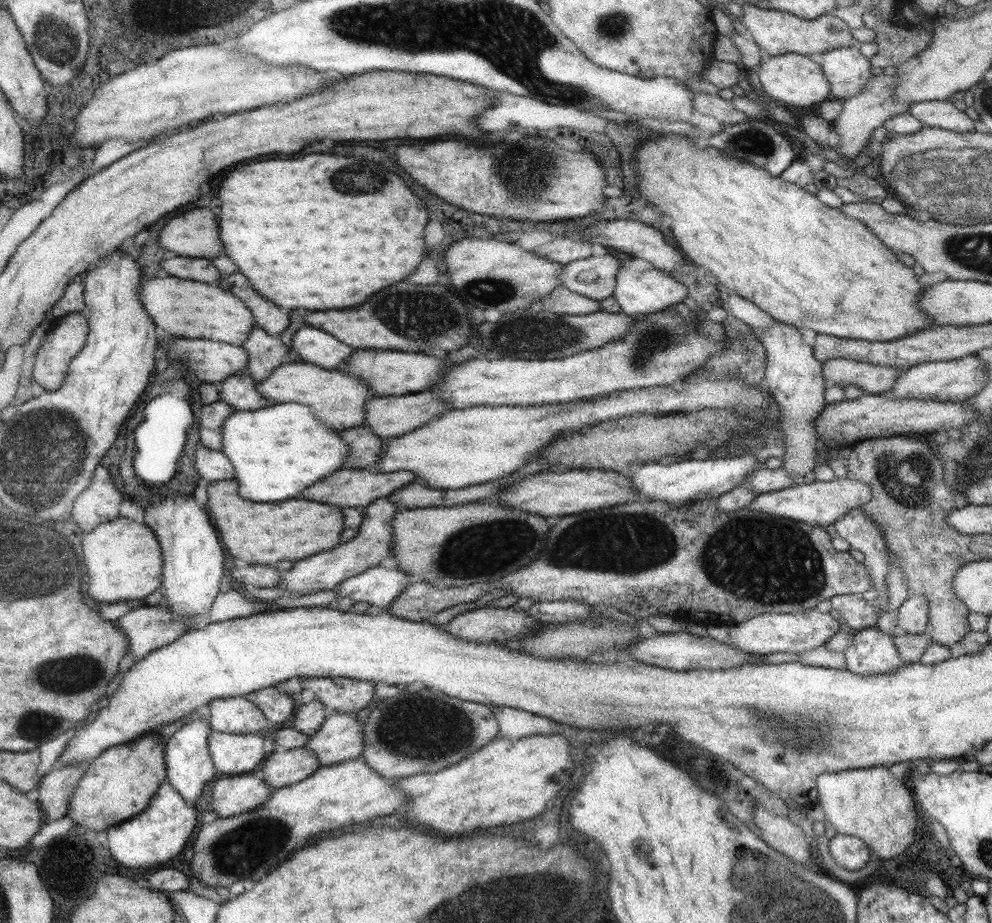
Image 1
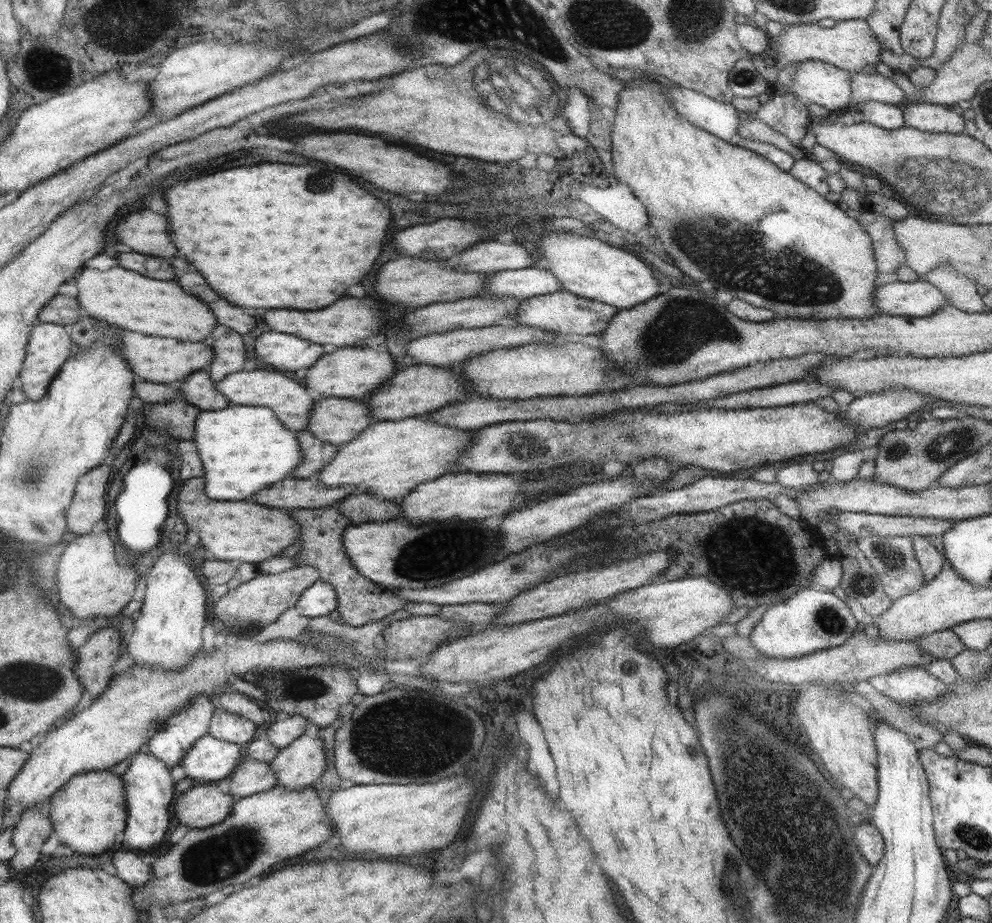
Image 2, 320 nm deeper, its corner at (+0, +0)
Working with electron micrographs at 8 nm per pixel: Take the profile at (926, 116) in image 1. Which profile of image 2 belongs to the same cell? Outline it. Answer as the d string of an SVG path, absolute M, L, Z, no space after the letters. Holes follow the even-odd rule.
M911 102L901 105L904 126L923 133L960 134L966 116L959 116L951 107Z

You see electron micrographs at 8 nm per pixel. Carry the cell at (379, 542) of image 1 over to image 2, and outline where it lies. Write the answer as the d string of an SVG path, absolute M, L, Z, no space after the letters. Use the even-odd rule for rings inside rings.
M293 566L277 574L257 572L250 580L242 581L220 596L218 600L213 601L211 612L214 618L218 618L223 623L223 636L245 633L245 631L257 632L277 621L279 614L294 606L301 591L317 580L318 572L312 566Z

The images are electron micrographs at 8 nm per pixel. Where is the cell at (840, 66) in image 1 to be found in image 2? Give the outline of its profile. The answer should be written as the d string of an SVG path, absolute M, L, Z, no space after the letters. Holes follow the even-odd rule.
M850 73L851 100L848 106L857 106L867 101L877 101L888 105L903 105L907 98L892 79L879 73Z

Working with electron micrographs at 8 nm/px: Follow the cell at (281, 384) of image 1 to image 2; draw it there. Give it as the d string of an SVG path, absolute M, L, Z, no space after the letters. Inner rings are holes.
M255 369L252 371L235 371L226 374L222 379L214 382L214 387L219 394L222 394L231 405L239 406L265 406L272 410L275 418L291 431L303 431L307 424L312 402L316 395L306 387L295 383L277 371L266 371Z

